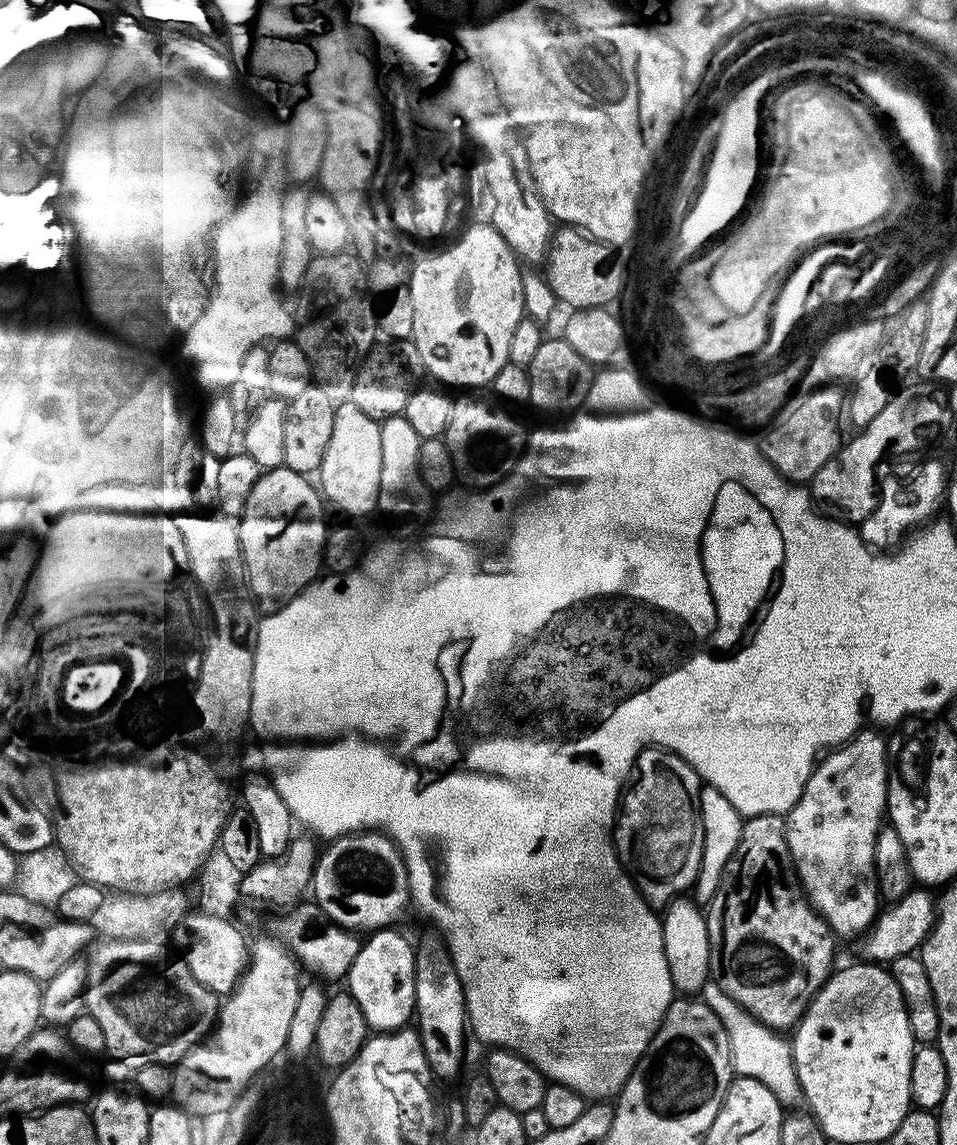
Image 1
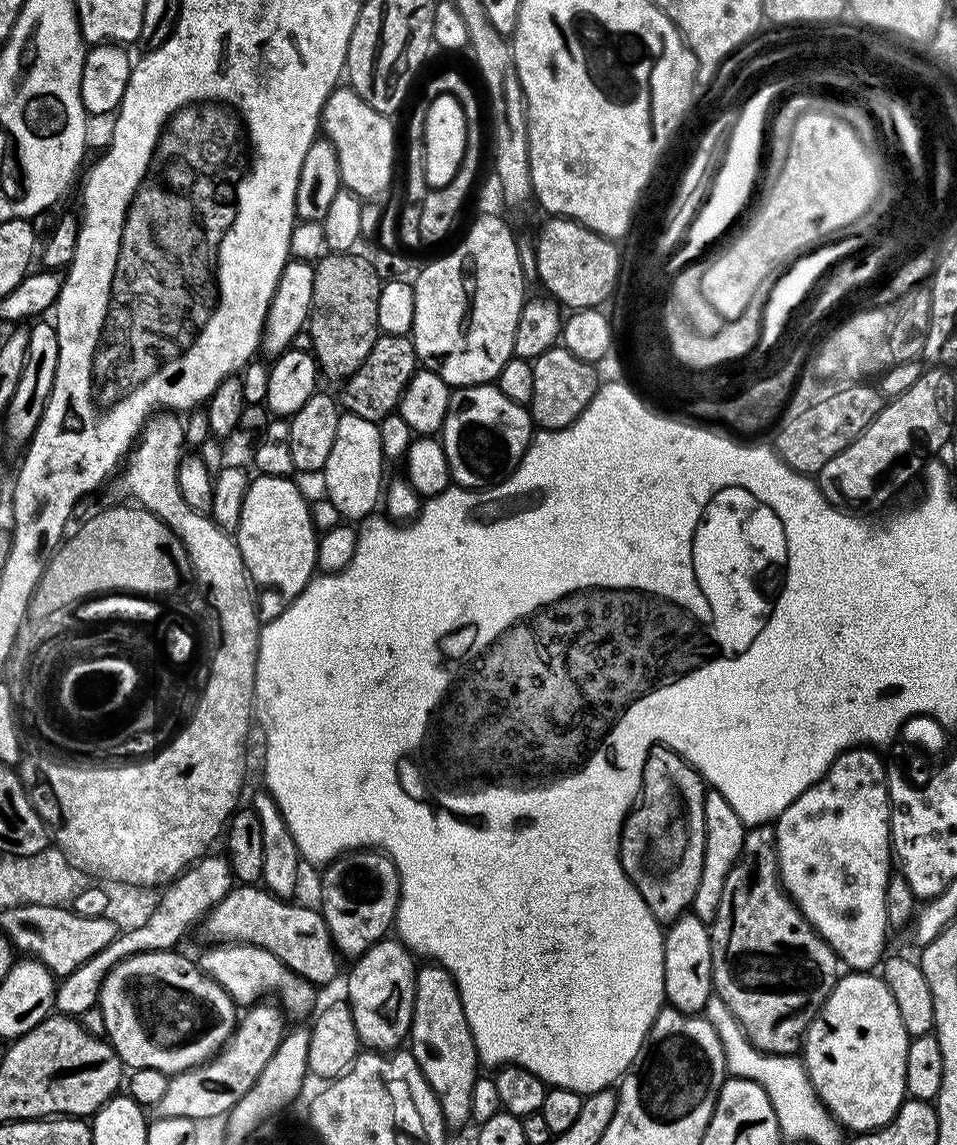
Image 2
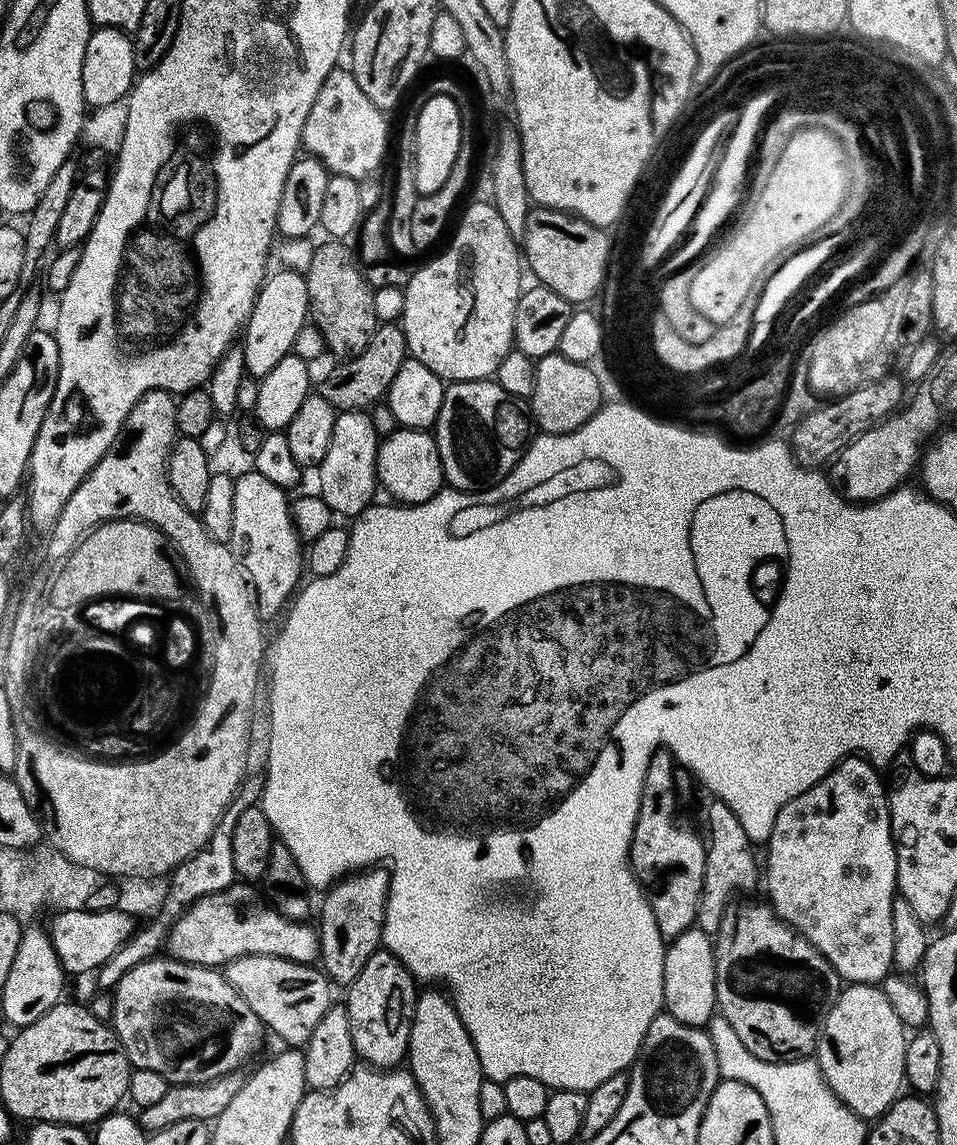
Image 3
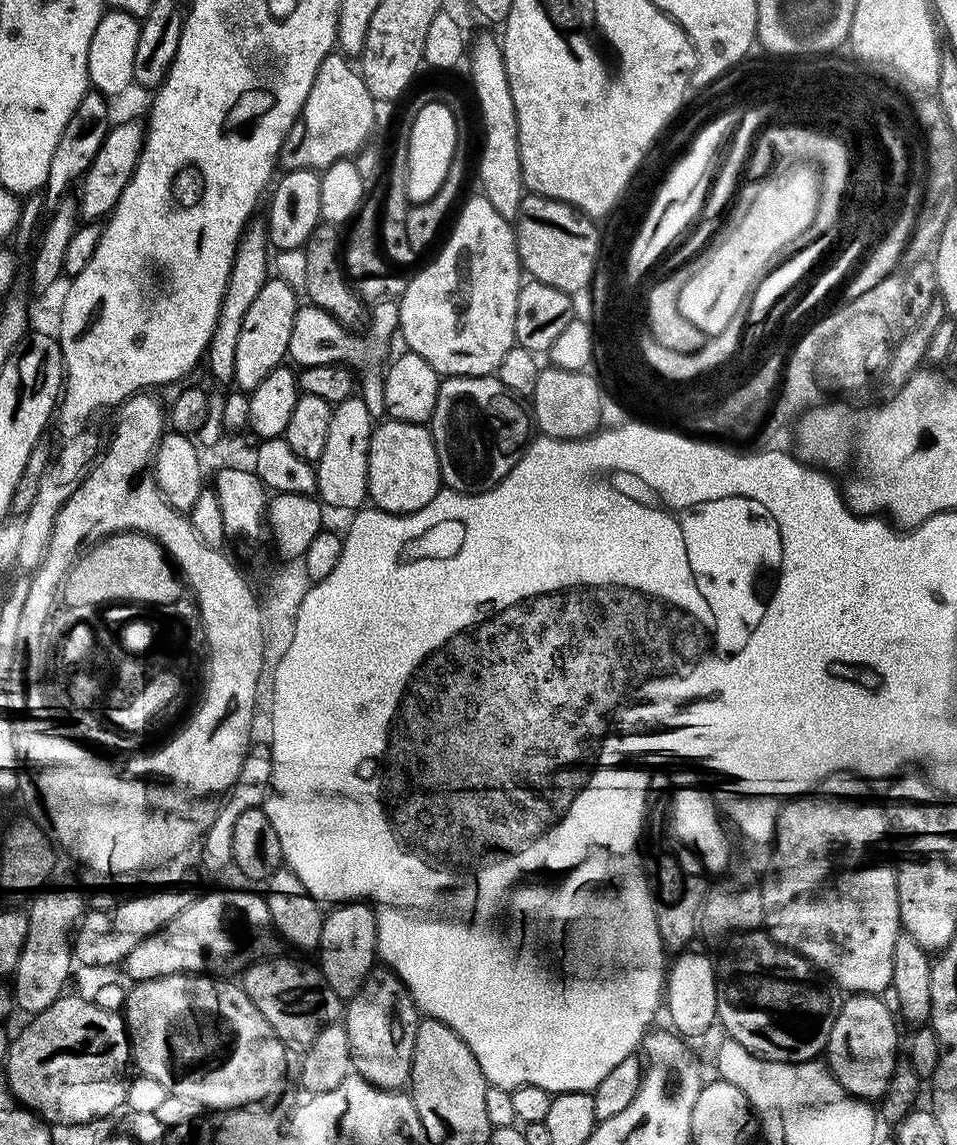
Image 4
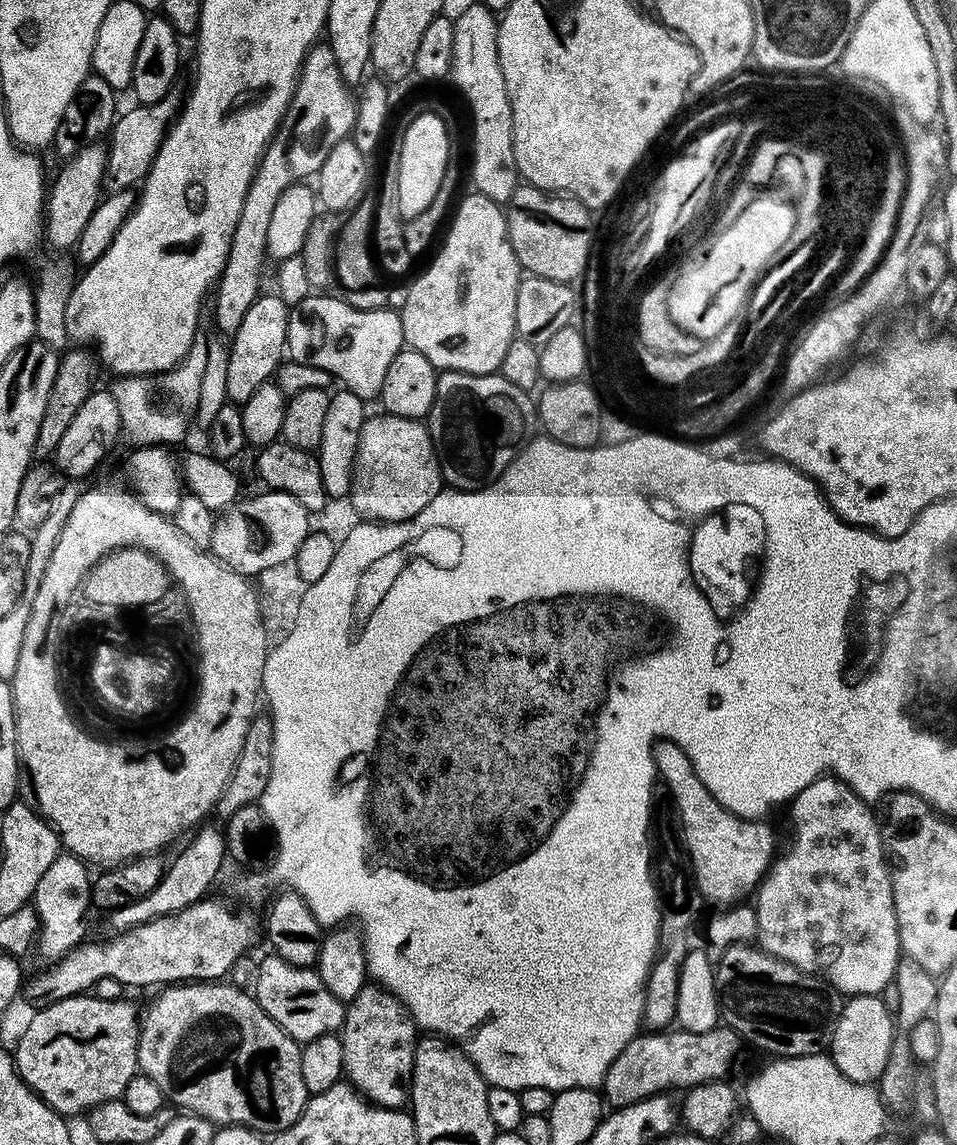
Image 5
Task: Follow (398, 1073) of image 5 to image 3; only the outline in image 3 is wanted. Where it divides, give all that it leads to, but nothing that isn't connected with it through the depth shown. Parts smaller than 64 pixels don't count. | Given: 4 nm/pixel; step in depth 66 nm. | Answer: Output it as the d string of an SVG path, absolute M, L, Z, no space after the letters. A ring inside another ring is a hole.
M377 950L370 958L370 962L362 966L362 974L358 974L354 983L347 985L346 992L348 992L346 1007L350 1018L351 1040L356 1047L357 1057L365 1065L377 1070L392 1070L403 1065L408 1055L408 1039L412 1029L412 1015L416 1012L418 995L418 981L412 971L394 953Z

